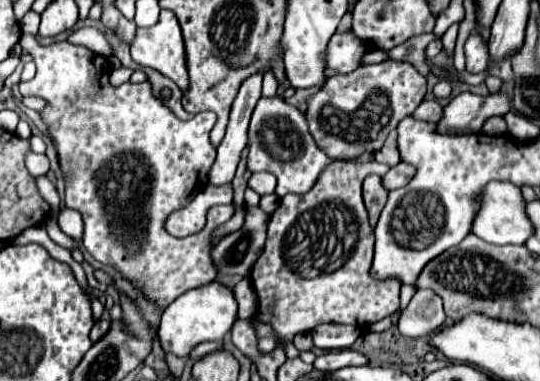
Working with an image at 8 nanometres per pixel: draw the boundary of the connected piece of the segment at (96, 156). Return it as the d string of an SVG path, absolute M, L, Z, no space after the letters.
M23 33L18 43L31 52L33 62L37 64L35 78L19 82L19 90L23 96L41 96L47 100L41 116L57 140L59 166L65 176L65 204L83 216L83 244L89 254L97 262L113 266L123 278L131 280L131 284L141 290L157 310L165 310L165 306L185 290L213 282L217 270L205 270L205 252L213 250L213 232L233 216L234 205L211 208L207 212L205 228L197 234L175 238L165 230L167 218L175 210L185 208L193 200L193 192L203 188L199 174L213 166L215 148L209 142L209 132L215 124L213 112L201 112L183 122L169 112L161 98L151 94L149 82L125 82L119 88L113 88L109 84L111 66L107 58L85 46L73 46L69 42L41 46L35 36Z

